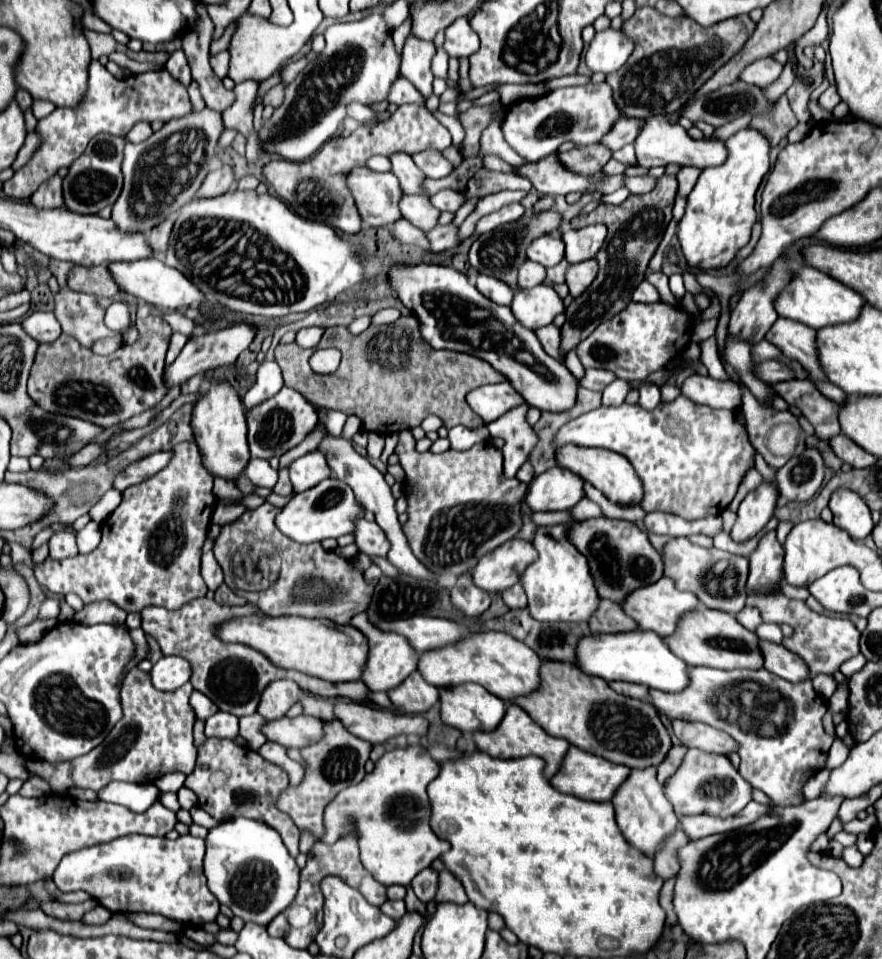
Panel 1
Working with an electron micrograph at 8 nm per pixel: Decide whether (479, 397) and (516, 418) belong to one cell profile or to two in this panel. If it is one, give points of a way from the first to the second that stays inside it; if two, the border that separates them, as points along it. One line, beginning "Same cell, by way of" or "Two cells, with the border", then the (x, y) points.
Two cells, with the border (487, 425), (494, 422), (494, 420), (500, 418), (500, 416), (503, 416), (506, 412), (508, 412), (508, 410), (515, 408), (517, 405), (525, 403)

